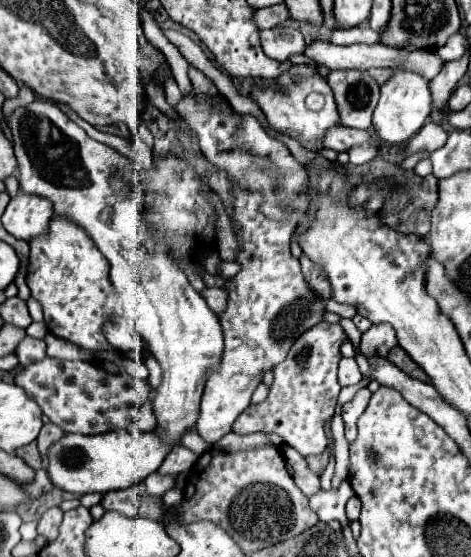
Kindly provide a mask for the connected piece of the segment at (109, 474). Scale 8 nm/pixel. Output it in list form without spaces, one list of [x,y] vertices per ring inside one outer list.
[[[114,430],[96,436],[84,434],[66,434],[60,442],[50,448],[48,458],[48,474],[50,480],[72,494],[88,494],[88,492],[112,492],[122,488],[132,488],[144,482],[152,472],[160,468],[164,458],[172,452],[174,444],[166,444],[160,438],[158,430],[150,432],[134,432],[134,430]]]

